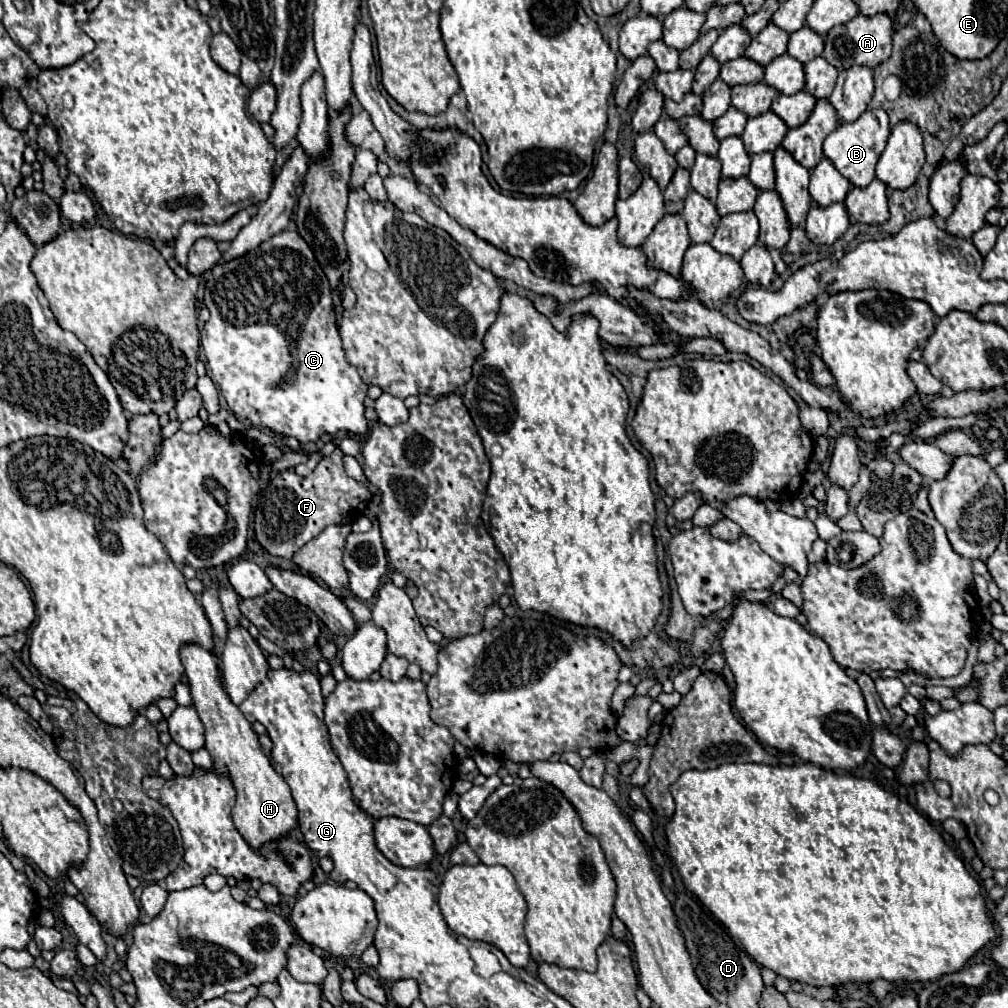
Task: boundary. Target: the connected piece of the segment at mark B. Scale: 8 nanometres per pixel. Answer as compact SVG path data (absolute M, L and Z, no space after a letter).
M865 110L855 122L839 124L823 142L823 154L835 164L835 168L853 184L853 186L867 186L875 178L875 166L885 150L889 138L889 116L885 110Z

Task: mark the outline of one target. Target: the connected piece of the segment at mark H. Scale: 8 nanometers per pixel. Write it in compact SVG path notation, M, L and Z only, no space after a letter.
M187 644L181 648L181 662L189 680L193 706L205 728L205 748L213 758L213 770L221 776L227 776L237 792L237 802L233 806L235 828L253 850L259 850L271 840L287 836L299 824L299 812L293 802L291 790L285 780L273 770L257 742L257 734L253 732L251 724L229 700L223 684L217 680L219 658L197 644Z

